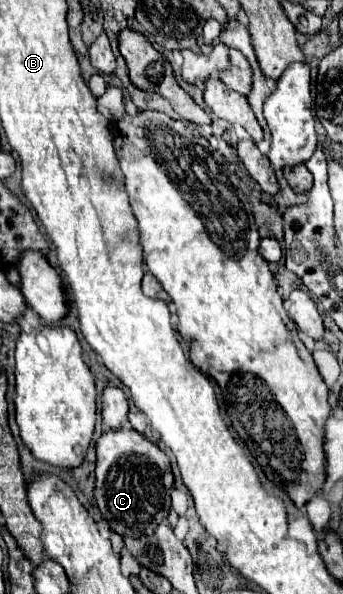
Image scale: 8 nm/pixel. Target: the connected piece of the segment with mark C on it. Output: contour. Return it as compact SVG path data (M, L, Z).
M107 386L103 390L101 402L103 424L113 430L105 432L97 440L97 468L95 468L97 506L113 532L129 538L149 536L153 534L157 524L161 524L167 518L171 508L173 472L169 458L159 446L153 446L143 434L123 428L129 406L121 388Z

